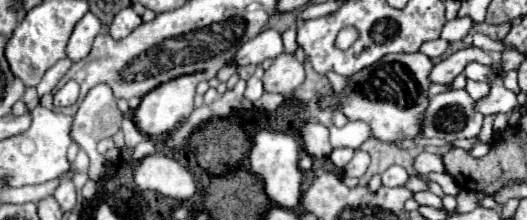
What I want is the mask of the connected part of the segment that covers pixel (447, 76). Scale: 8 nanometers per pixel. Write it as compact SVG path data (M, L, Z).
M464 48L454 52L452 56L448 56L446 60L440 60L438 64L434 64L432 72L430 72L430 80L432 82L442 82L442 84L450 84L458 74L462 74L462 70L470 64L470 62L478 62L484 66L490 66L498 78L502 78L502 68L496 66L496 60L484 52L482 48Z

